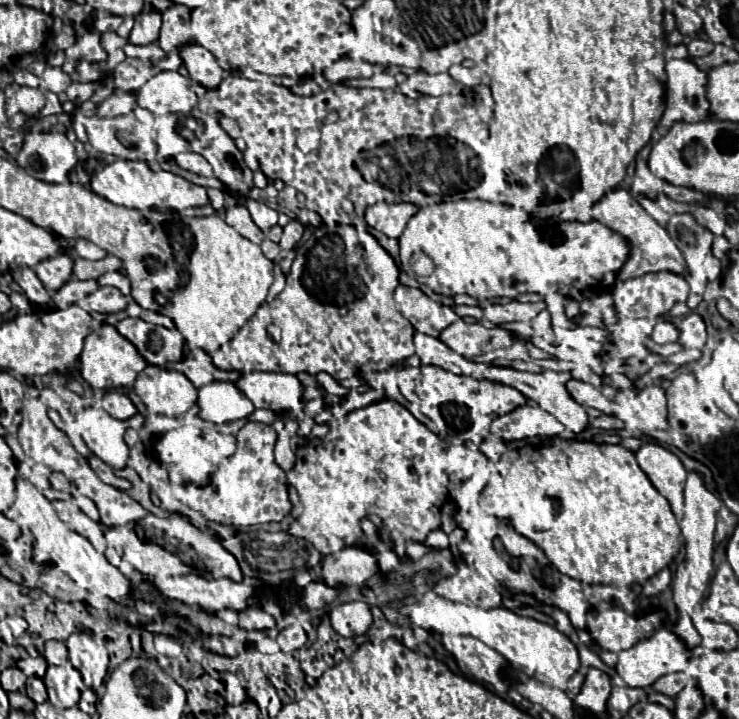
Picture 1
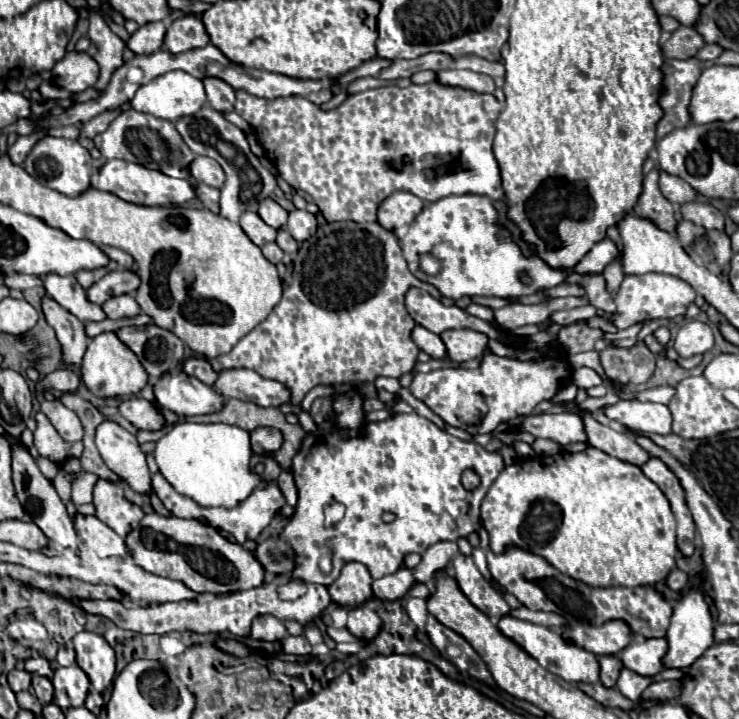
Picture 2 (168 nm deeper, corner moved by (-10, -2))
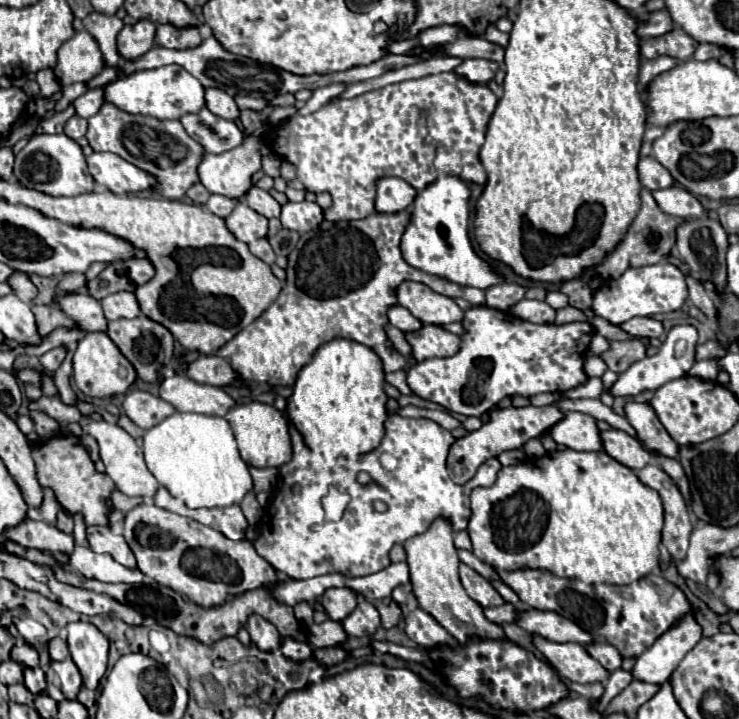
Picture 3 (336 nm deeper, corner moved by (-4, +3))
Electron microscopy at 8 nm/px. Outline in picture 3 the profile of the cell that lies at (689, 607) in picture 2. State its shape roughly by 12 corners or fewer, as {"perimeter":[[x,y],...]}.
{"perimeter":[[694,615],[636,659],[636,681],[662,685],[700,639]]}

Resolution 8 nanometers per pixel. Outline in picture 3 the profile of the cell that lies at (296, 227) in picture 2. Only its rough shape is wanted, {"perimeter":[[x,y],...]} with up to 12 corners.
{"perimeter":[[312,201],[286,203],[282,227],[308,233],[324,221],[324,211]]}

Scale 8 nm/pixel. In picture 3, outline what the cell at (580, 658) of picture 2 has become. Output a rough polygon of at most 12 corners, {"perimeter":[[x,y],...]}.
{"perimeter":[[534,637],[538,651],[570,681],[610,677],[584,645]]}

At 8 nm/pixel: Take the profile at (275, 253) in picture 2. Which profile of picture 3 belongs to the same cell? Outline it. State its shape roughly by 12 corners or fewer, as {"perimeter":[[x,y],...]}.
{"perimeter":[[256,239],[250,243],[258,259],[272,265],[276,255],[268,239]]}

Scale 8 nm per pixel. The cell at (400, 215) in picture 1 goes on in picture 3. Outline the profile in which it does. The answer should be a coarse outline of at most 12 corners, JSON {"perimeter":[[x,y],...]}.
{"perimeter":[[398,177],[378,181],[376,211],[398,213],[416,189]]}

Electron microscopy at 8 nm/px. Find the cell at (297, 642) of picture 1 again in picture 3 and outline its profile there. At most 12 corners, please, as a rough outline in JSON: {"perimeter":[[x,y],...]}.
{"perimeter":[[282,639],[282,655],[290,661],[314,657],[310,645]]}

